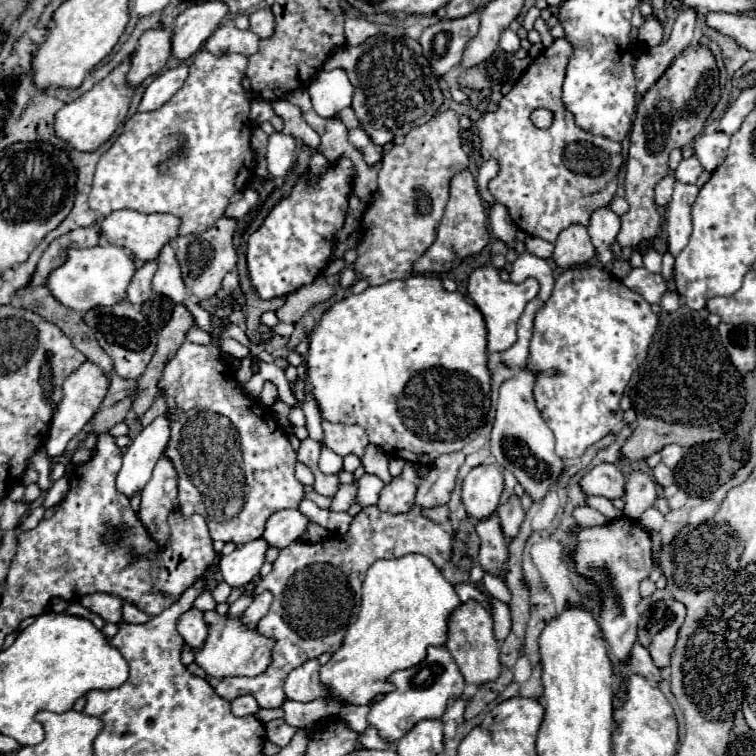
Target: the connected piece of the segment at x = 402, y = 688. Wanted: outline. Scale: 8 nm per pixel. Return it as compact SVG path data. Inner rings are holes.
M432 646L426 650L426 658L402 672L394 672L388 682L394 686L392 692L386 692L380 702L370 704L368 724L378 730L380 738L388 742L398 742L404 734L408 734L414 724L422 720L440 720L448 708L450 698L460 696L464 690L464 680L460 680L460 670L452 660L452 654L446 648Z

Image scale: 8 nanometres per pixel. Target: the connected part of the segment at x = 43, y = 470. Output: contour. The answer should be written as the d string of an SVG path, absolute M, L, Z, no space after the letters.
M38 450L32 460L30 460L30 466L34 466L40 474L40 480L38 480L38 486L42 490L48 490L52 486L52 480L50 480L50 472L52 472L52 460L48 458L48 454L44 450Z

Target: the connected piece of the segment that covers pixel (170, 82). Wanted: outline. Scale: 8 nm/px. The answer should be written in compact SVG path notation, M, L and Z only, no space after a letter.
M180 64L176 68L170 68L166 70L164 74L156 76L152 80L152 84L146 88L142 100L140 100L140 106L138 106L138 112L152 112L152 110L158 110L162 104L166 104L174 92L184 84L188 76L188 66L186 64Z

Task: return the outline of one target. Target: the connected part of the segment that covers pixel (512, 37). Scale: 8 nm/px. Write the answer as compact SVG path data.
M506 28L500 36L500 48L506 50L506 52L516 52L520 48L520 38L516 36L516 32Z

